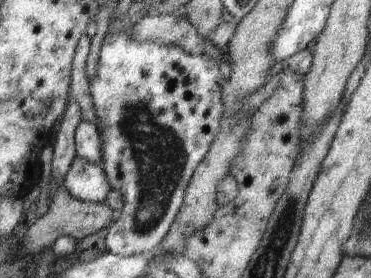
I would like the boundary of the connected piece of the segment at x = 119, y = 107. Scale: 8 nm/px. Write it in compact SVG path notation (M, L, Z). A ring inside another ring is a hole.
M129 16L122 20L111 17L109 24L90 88L104 141L104 159L100 165L112 188L120 190L125 201L121 216L109 228L106 244L114 255L132 257L155 250L172 230L193 174L221 132L224 101L219 78L222 75L219 62L213 58L187 54L179 46L137 40L133 36L135 22Z

